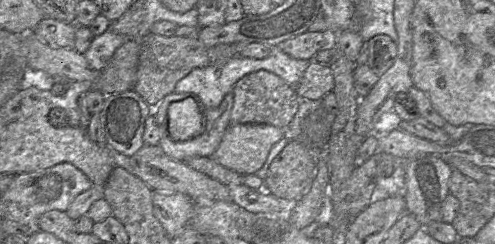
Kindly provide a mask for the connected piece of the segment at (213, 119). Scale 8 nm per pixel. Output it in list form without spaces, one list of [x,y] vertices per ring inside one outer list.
[[[232,90],[227,93],[221,104],[216,108],[207,108],[196,96],[191,93],[187,94],[196,101],[203,114],[204,131],[192,140],[176,142],[167,135],[163,124],[163,133],[158,144],[167,156],[180,162],[186,162],[195,157],[212,156],[230,125],[230,113],[234,102]]]

